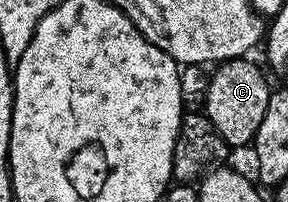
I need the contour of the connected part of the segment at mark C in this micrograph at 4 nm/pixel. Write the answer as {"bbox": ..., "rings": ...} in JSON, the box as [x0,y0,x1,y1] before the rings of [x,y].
{"bbox":[203,57,272,148],"rings":[[[236,57],[219,63],[206,90],[203,111],[218,130],[219,136],[230,148],[251,145],[255,141],[258,127],[262,126],[263,115],[269,106],[272,86],[269,86],[263,72],[250,58]]]}

